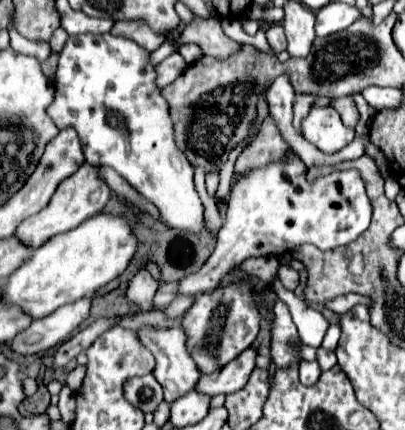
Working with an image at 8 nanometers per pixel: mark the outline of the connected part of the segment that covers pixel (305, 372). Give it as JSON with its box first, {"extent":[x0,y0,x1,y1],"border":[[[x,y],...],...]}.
{"extent":[300,362,322,386],"border":[[[300,362],[300,382],[306,386],[312,386],[318,382],[322,370],[318,366],[318,362]]]}

